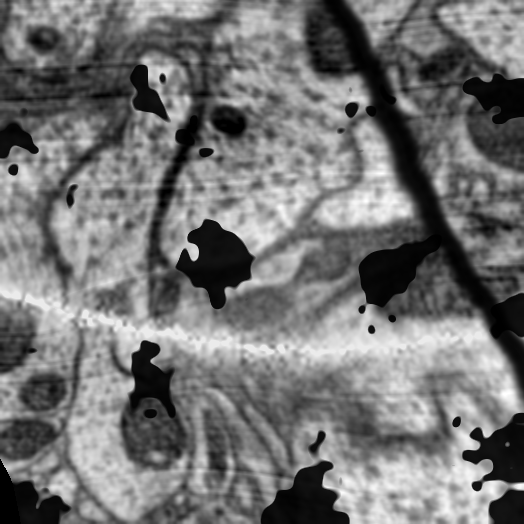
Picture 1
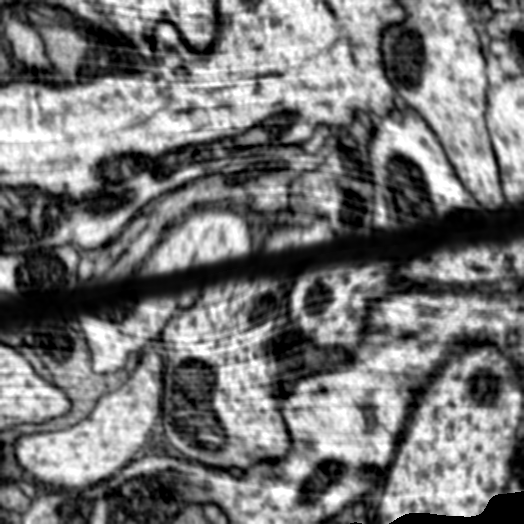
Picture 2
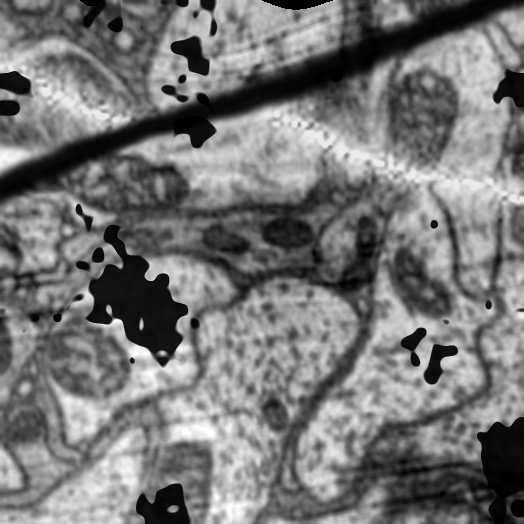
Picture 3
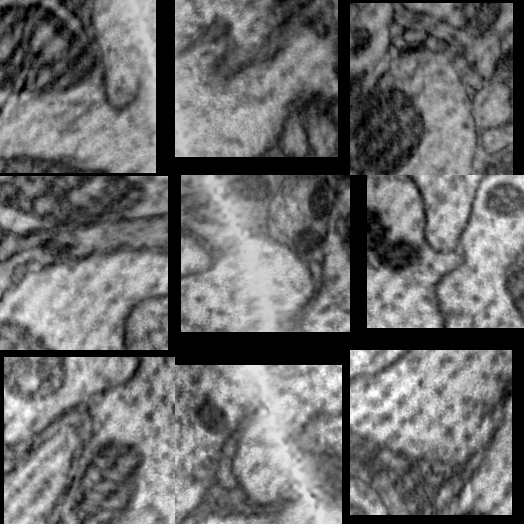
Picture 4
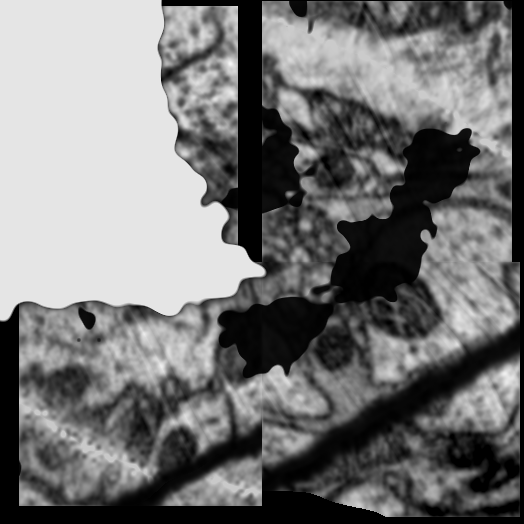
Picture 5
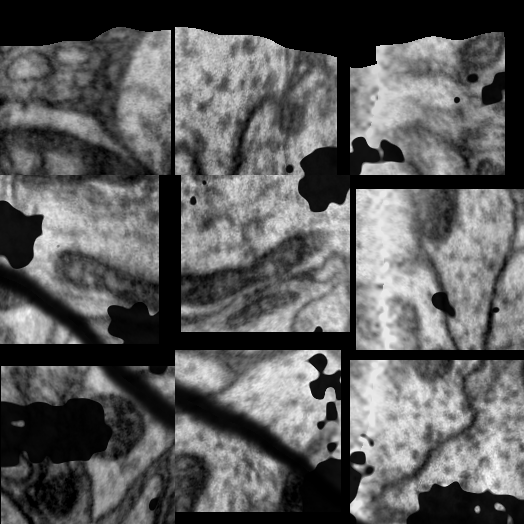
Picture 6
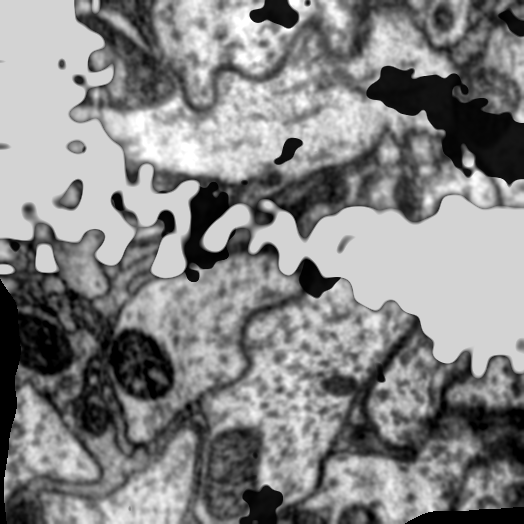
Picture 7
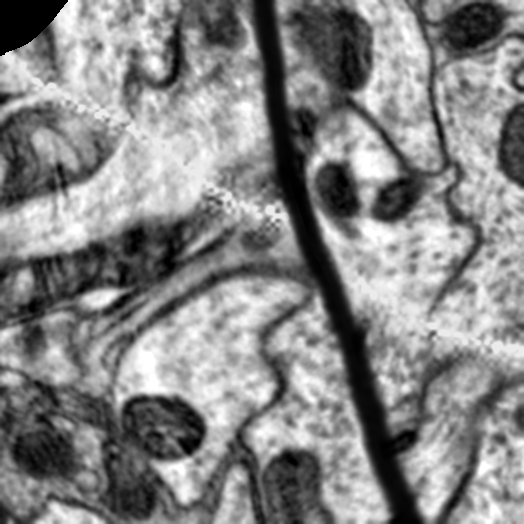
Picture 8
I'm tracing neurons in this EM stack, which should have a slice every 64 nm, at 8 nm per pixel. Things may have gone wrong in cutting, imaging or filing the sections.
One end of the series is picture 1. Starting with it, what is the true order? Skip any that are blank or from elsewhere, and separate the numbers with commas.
1, 3, 4, 7, 8, 5, 2, 6

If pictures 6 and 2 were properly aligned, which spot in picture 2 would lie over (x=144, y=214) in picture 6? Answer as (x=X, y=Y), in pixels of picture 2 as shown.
(x=156, y=100)

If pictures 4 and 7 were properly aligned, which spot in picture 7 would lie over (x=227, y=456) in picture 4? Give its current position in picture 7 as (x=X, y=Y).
(x=355, y=408)

